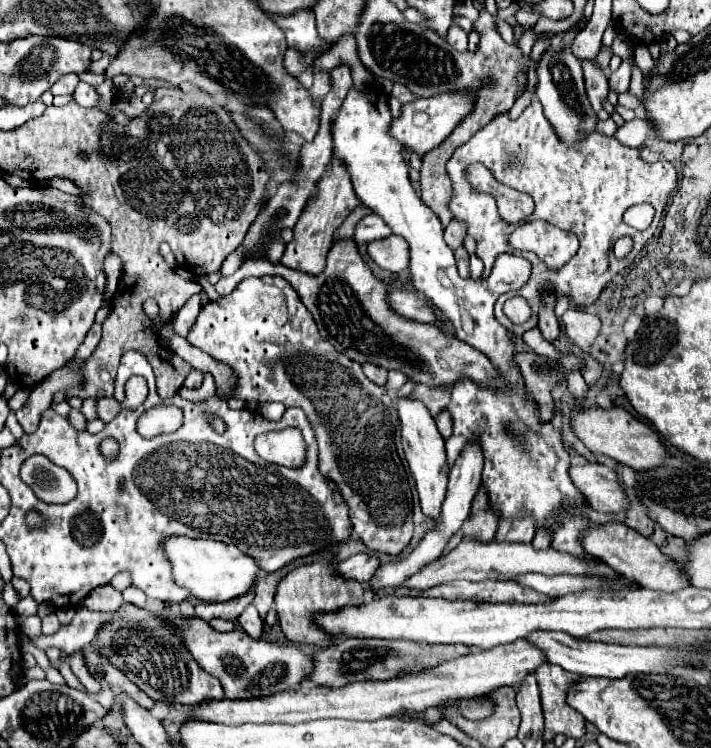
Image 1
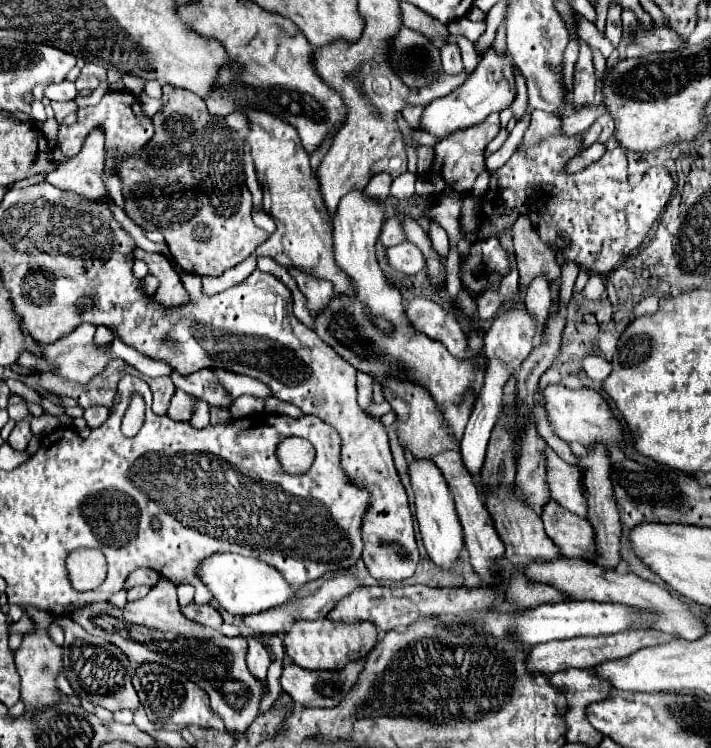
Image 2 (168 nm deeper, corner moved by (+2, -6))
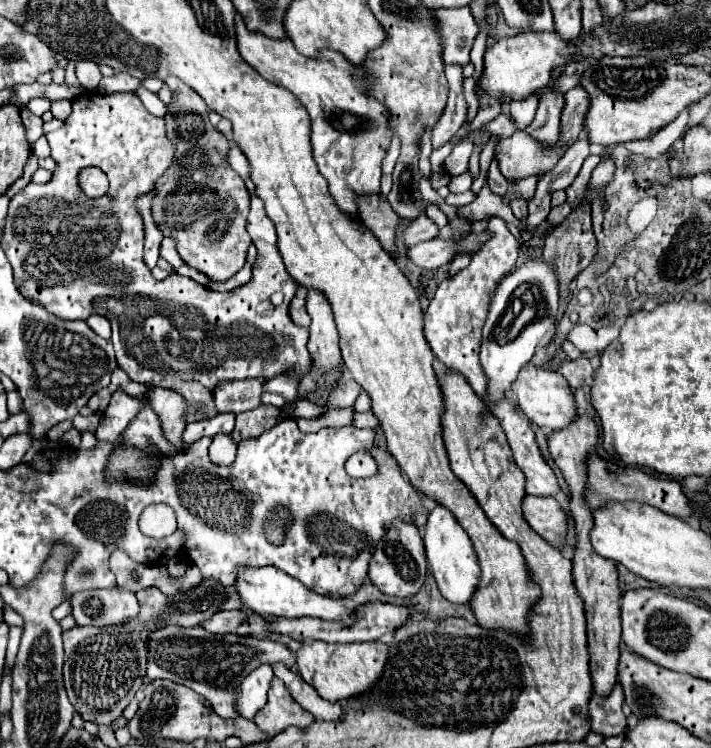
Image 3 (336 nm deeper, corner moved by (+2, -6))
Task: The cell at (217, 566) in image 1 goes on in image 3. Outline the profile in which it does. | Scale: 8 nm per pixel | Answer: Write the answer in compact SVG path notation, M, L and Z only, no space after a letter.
M263 566L263 568L237 568L237 580L235 580L237 594L245 608L251 612L257 612L261 616L285 616L285 618L301 618L301 616L313 616L313 618L327 618L327 620L341 620L343 624L351 622L351 610L343 606L339 598L321 596L317 592L311 592L305 584L301 584L297 578L291 578L283 570L275 566Z

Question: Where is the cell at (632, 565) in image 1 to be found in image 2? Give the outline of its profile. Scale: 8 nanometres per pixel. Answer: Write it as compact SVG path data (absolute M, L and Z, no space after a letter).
M549 500L543 506L541 520L545 524L547 536L555 542L555 546L561 548L563 556L567 558L591 556L593 530L585 518L575 516L573 512L567 512L563 506L555 504L555 500Z

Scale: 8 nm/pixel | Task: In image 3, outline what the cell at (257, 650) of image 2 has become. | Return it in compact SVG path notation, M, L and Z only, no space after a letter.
M261 664L259 668L255 668L253 672L247 674L247 678L241 684L239 704L237 704L239 714L243 718L251 720L263 708L263 704L267 702L267 690L271 686L273 676L275 674L269 664Z

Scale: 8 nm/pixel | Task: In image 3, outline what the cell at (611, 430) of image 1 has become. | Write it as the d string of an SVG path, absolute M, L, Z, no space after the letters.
M527 364L523 372L519 372L515 384L511 386L517 406L525 416L541 426L547 432L567 428L577 418L577 404L575 404L575 390L569 386L569 382L559 374L551 370L539 370L533 364Z

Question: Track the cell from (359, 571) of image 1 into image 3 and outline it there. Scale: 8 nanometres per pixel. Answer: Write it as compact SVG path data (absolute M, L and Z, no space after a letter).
M231 610L231 612L217 612L209 622L205 622L205 630L211 634L229 634L235 632L241 624L249 622L251 614L245 610Z

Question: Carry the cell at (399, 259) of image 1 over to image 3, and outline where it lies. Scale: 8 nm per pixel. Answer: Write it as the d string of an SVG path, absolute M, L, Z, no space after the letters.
M471 232L465 238L461 238L461 240L433 238L433 240L409 246L407 258L415 266L419 266L419 268L435 270L435 268L447 264L449 260L453 260L453 256L457 252L469 252L469 254L473 254L479 248L479 244L483 244L487 240L487 236L489 236L487 232L481 232L481 234L473 234Z

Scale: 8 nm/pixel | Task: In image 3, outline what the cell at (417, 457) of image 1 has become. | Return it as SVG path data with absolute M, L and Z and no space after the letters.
M435 504L433 510L429 510L423 542L427 550L427 564L437 580L441 594L447 600L457 602L457 604L469 602L479 582L479 564L477 564L477 556L473 552L473 544L467 532L461 528L461 524L455 520L455 516L445 506Z

